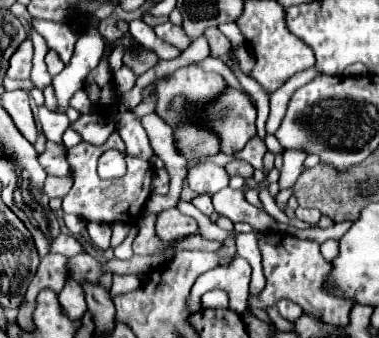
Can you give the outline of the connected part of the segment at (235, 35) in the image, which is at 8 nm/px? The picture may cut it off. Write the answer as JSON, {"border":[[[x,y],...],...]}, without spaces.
{"border":[[[225,23],[218,26],[219,30],[230,40],[232,50],[245,44],[245,39],[236,23]]]}

